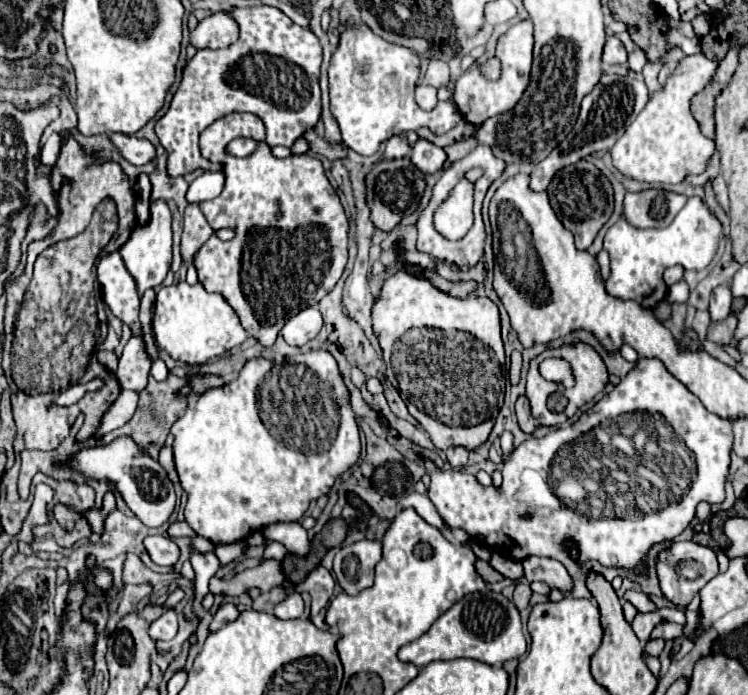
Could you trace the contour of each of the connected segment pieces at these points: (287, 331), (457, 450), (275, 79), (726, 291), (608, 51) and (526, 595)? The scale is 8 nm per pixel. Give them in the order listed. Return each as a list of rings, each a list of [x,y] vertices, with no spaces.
[[[306,308],[288,320],[280,334],[290,346],[304,346],[320,332],[320,328],[322,328],[322,316],[318,308]]]
[[[452,446],[446,450],[446,456],[448,456],[448,462],[452,468],[464,468],[466,462],[468,462],[468,450],[462,448],[462,446]]]
[[[254,6],[254,8],[232,8],[230,14],[240,26],[240,38],[230,44],[228,48],[210,50],[202,48],[194,54],[192,60],[188,60],[182,82],[178,86],[178,92],[174,94],[168,112],[156,122],[156,136],[160,138],[160,144],[168,152],[168,176],[186,176],[198,168],[214,172],[220,166],[212,164],[210,160],[202,158],[198,148],[198,136],[204,128],[208,128],[212,122],[224,118],[232,112],[252,112],[262,118],[266,124],[266,144],[272,146],[286,146],[290,148],[296,138],[300,138],[308,128],[316,126],[316,120],[320,118],[320,86],[318,76],[322,63],[322,48],[314,32],[302,30],[298,24],[294,24],[282,10],[272,6]]]
[[[720,284],[712,290],[712,300],[710,300],[710,316],[712,320],[724,320],[730,314],[732,306],[732,296],[730,296],[730,286]]]
[[[610,36],[606,46],[604,46],[604,54],[602,54],[602,60],[606,64],[624,64],[628,58],[626,50],[624,50],[624,44],[616,38],[616,36]]]
[[[517,583],[513,593],[513,602],[518,610],[522,610],[529,605],[532,590],[529,584]]]

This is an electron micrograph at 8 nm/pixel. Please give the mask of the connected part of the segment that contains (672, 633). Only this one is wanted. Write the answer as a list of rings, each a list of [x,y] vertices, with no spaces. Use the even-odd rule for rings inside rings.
[[[664,622],[664,624],[658,624],[654,630],[652,630],[652,636],[650,638],[664,638],[664,640],[678,640],[684,636],[684,626],[682,624],[674,624],[674,622]]]

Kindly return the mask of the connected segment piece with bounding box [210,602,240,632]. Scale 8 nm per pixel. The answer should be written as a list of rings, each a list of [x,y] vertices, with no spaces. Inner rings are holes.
[[[222,604],[218,610],[216,610],[216,614],[214,614],[214,620],[212,620],[212,624],[210,624],[210,632],[216,632],[218,628],[222,628],[224,624],[228,624],[228,622],[232,622],[232,620],[236,620],[240,616],[240,610],[234,606],[234,604]]]

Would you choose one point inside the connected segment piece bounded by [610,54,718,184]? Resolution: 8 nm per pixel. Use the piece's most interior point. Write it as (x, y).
(664, 143)

